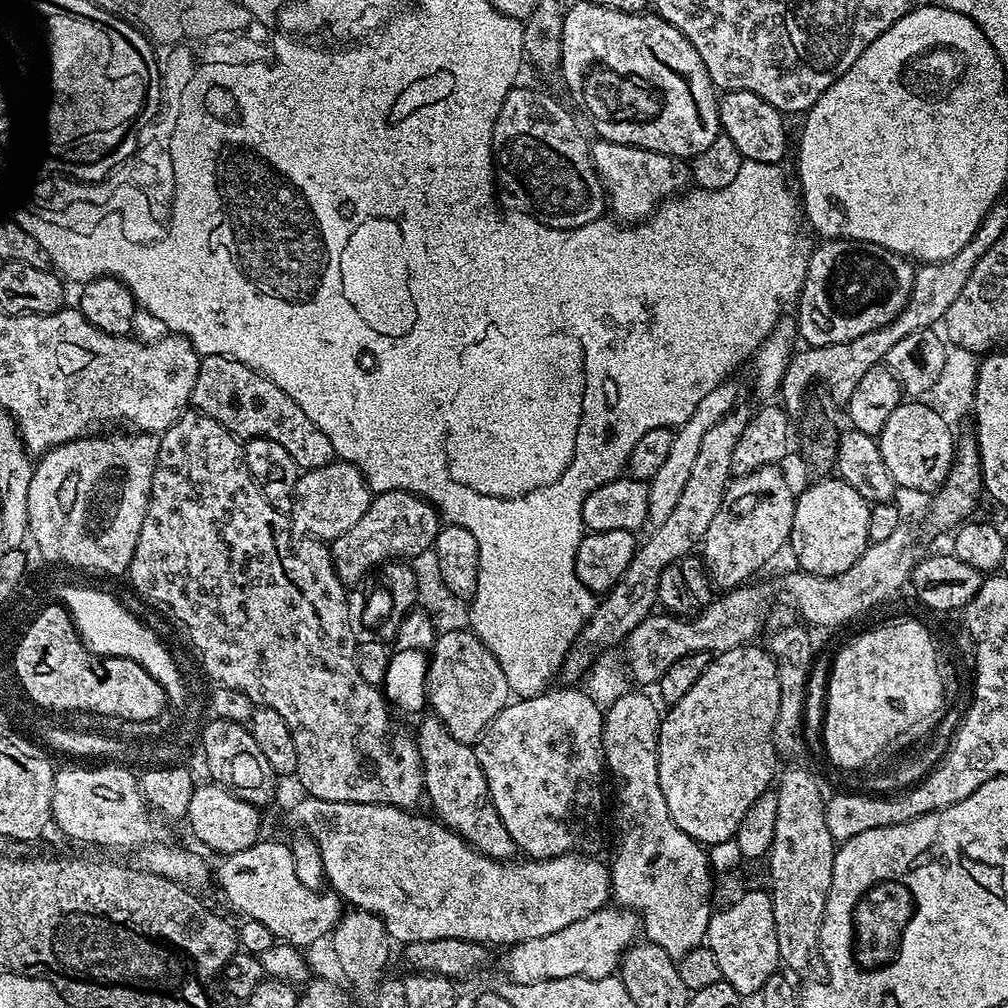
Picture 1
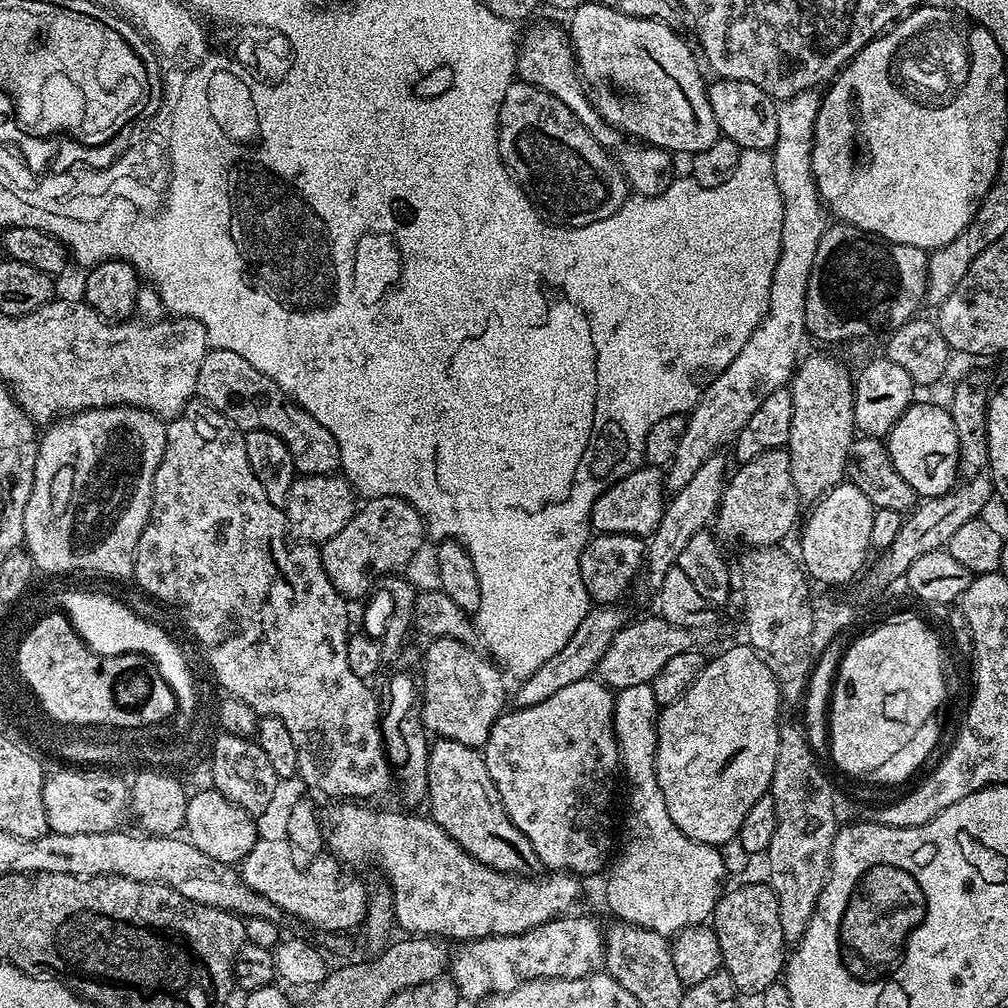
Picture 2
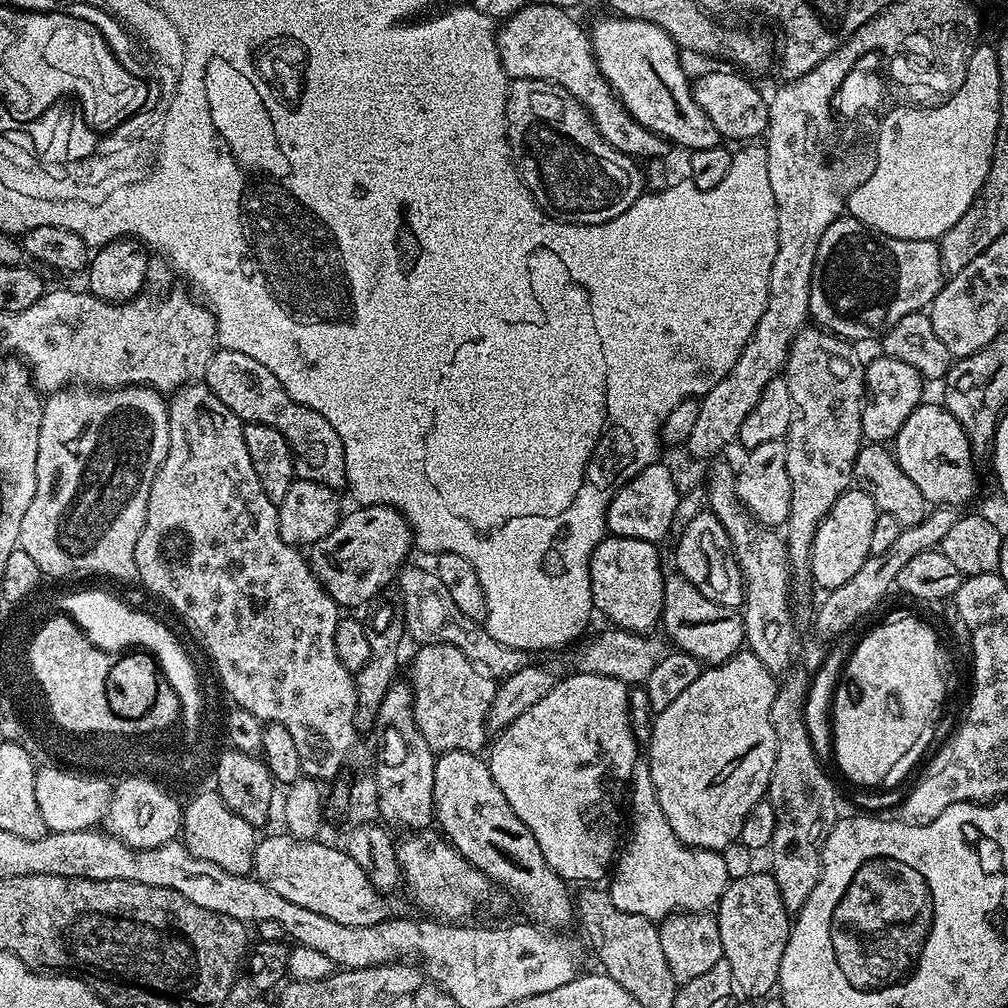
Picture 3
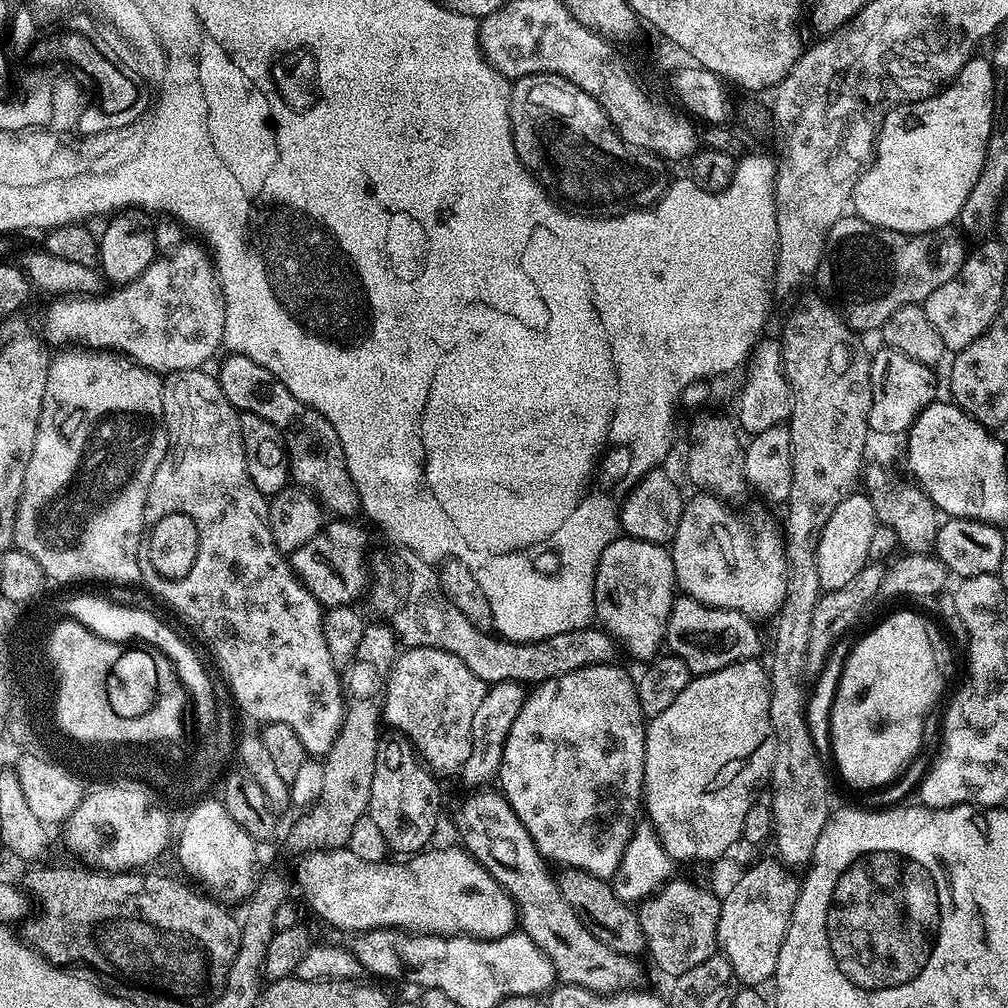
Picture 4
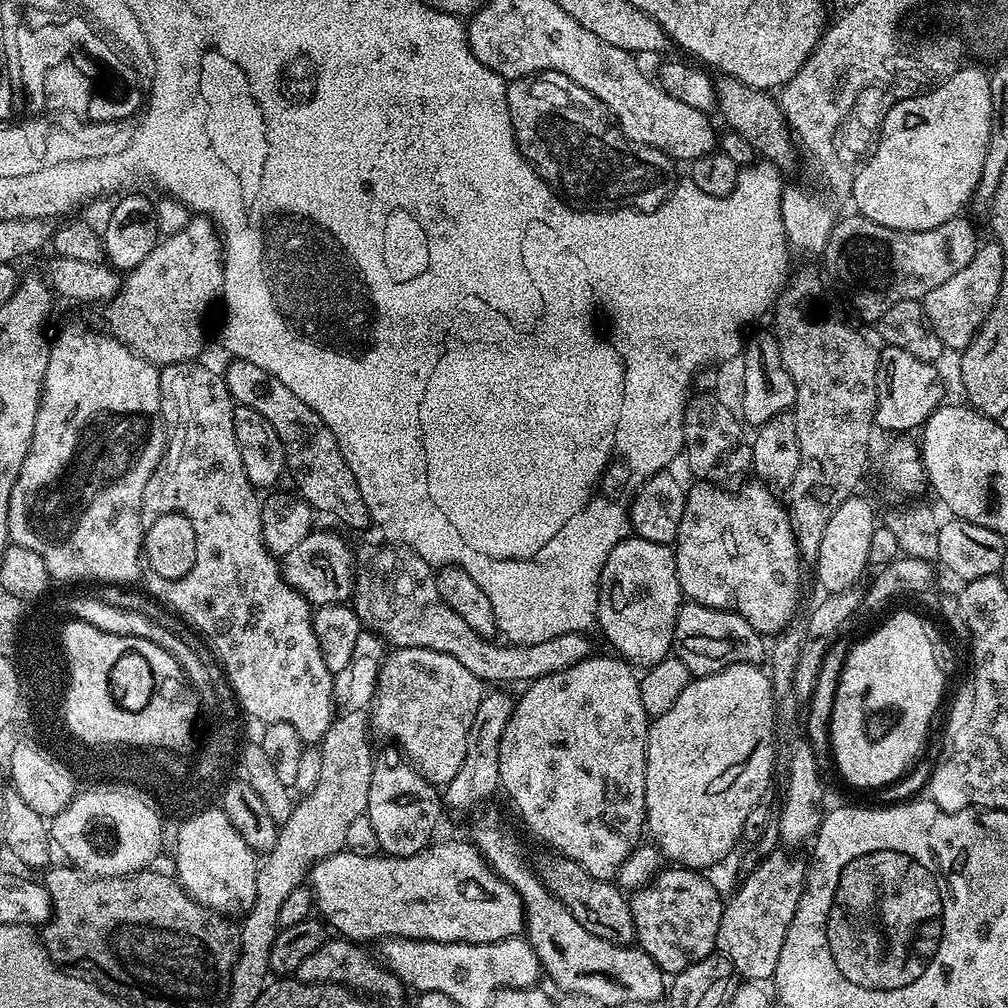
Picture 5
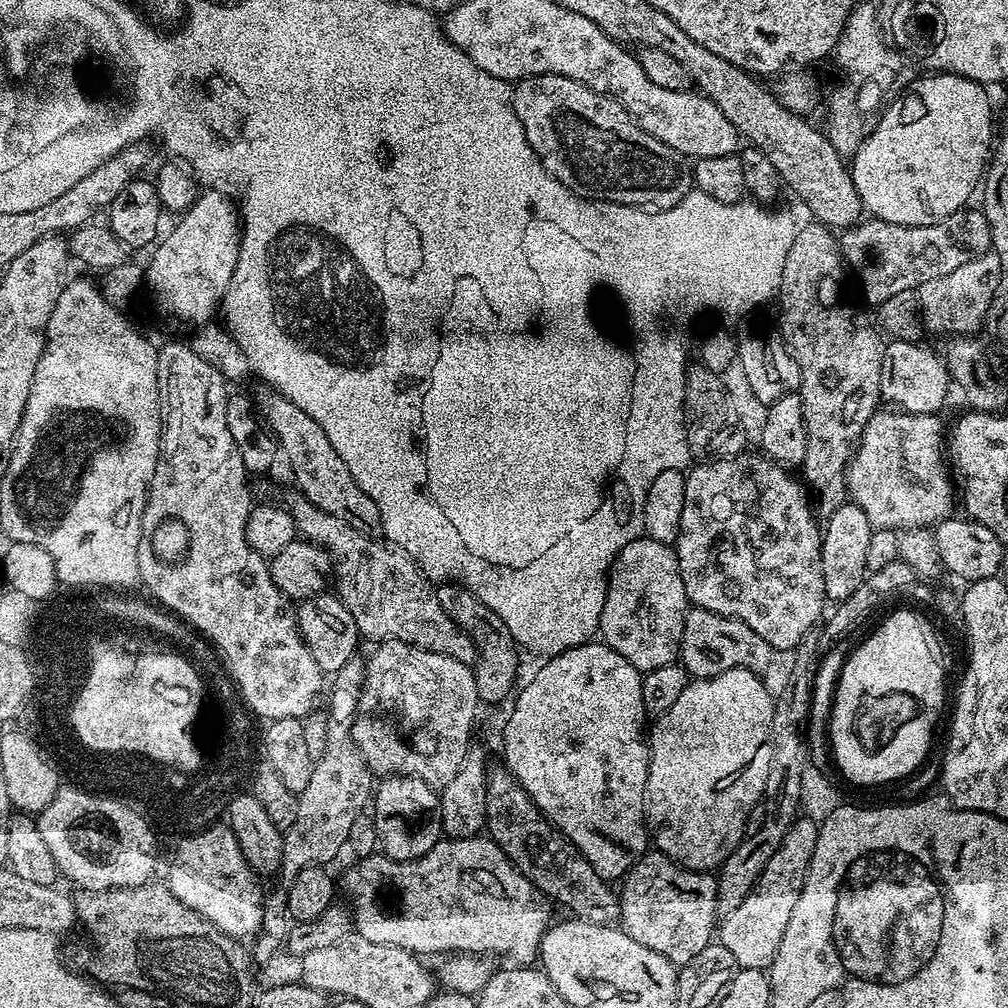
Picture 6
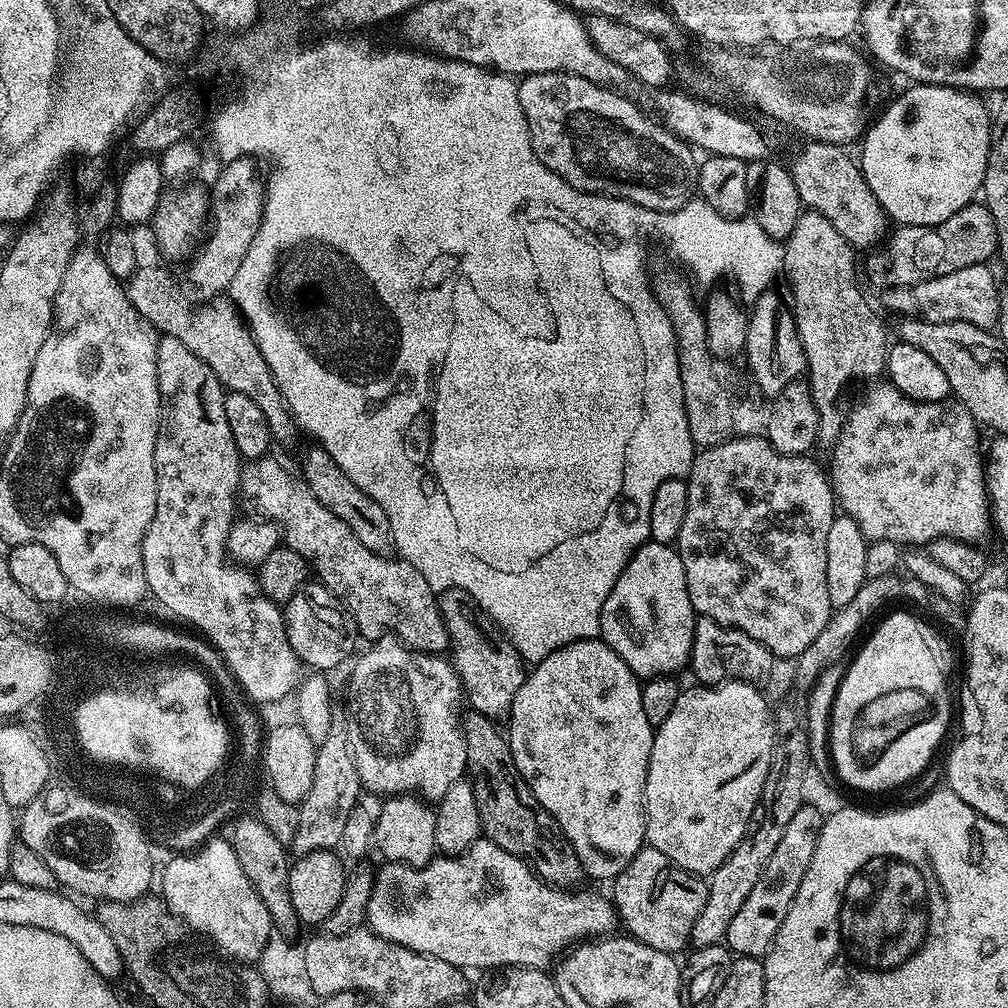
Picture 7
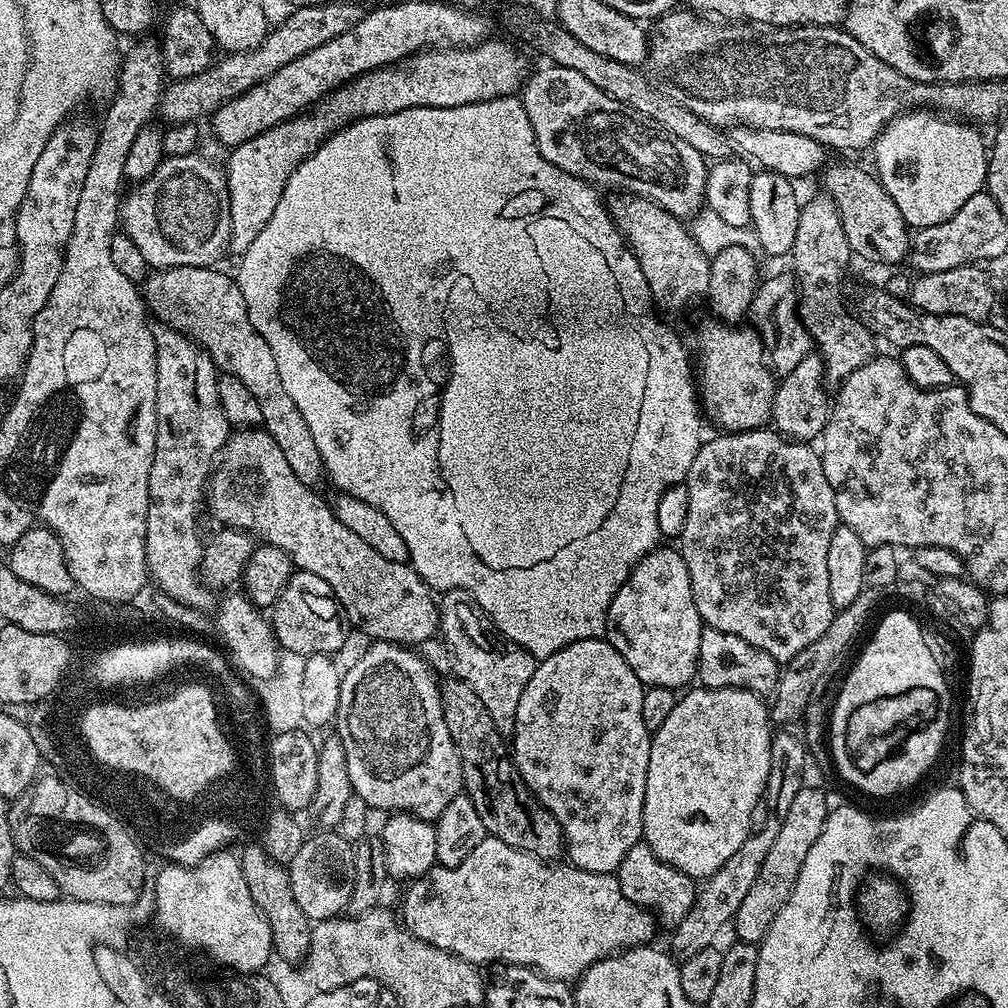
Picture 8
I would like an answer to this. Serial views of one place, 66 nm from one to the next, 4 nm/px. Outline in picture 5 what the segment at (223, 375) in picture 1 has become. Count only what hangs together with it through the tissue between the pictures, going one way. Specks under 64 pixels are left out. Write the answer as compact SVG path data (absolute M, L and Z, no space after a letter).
M233 359L228 369L223 369L222 375L233 401L242 406L250 406L278 430L278 438L284 447L284 463L287 475L292 475L296 483L295 491L303 496L317 513L325 512L336 520L341 520L348 528L364 528L372 524L372 514L368 504L362 498L362 490L358 490L358 482L346 466L346 458L338 446L338 438L302 402L287 386L282 386L274 374L266 374L262 366L254 366L254 362Z

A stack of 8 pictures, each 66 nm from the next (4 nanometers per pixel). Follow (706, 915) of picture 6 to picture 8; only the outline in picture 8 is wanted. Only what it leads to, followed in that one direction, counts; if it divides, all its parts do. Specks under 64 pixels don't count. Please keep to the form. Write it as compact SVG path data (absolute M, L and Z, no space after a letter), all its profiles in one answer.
M643 842L630 846L630 850L626 850L626 858L622 858L614 875L620 884L622 894L626 894L630 902L648 909L663 927L665 924L668 930L675 929L686 918L690 906L696 900L697 881L685 872L680 872L674 866L659 860L654 850L650 850L650 846Z

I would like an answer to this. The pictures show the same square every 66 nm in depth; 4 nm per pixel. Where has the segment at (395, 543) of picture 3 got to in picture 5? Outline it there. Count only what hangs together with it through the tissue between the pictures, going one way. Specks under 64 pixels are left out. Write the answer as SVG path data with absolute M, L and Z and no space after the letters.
M314 530L302 538L302 542L282 558L282 571L289 584L313 606L343 604L353 599L356 590L357 569L352 568L352 552L336 532Z

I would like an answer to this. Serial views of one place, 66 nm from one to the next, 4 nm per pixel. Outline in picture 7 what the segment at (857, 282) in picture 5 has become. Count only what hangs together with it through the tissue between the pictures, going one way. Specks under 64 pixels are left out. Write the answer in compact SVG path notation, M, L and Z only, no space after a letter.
M973 202L962 206L958 214L950 214L946 222L934 224L931 228L920 228L917 224L905 224L891 229L890 235L879 246L873 247L867 253L868 261L863 261L862 268L868 271L868 280L876 290L906 286L912 288L923 280L938 278L942 274L954 274L954 270L962 270L962 266L974 266L991 261L998 252L998 230L994 226L994 218L987 204Z

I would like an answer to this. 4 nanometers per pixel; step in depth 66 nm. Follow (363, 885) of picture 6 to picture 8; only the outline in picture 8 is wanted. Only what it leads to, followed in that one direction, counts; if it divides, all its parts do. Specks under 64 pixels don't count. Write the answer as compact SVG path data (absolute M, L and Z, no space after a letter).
M485 835L484 840L478 842L478 846L474 846L474 850L470 850L470 854L466 854L466 858L462 858L462 862L458 862L458 866L453 868L437 866L430 869L426 875L419 876L416 880L411 881L405 887L408 889L404 892L404 905L401 906L399 915L402 917L404 927L419 940L426 942L430 946L438 946L442 950L452 952L455 956L460 956L463 960L468 960L474 965L484 966L487 960L506 964L519 964L546 975L552 980L565 982L579 980L584 971L596 960L605 960L609 954L622 952L626 948L638 948L647 945L651 941L648 939L655 934L656 928L658 929L657 921L648 909L630 902L630 898L626 898L626 894L622 894L620 884L613 873L591 872L590 870L577 868L571 862L560 863L543 860L541 856L535 856L526 850L518 850L514 846L506 846L506 842L502 842L493 836Z

